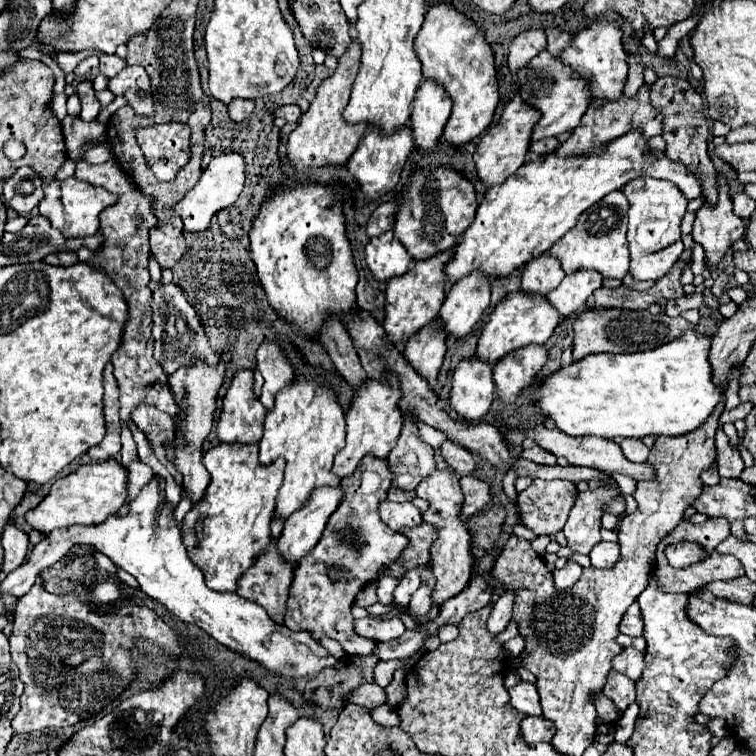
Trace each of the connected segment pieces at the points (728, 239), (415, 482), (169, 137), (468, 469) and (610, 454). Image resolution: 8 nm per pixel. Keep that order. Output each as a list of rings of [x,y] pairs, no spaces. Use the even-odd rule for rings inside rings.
[[[718,175],[718,187],[718,205],[712,207],[704,203],[696,215],[692,231],[692,239],[704,249],[706,269],[710,271],[714,271],[726,251],[746,235],[746,223],[732,213],[724,175]]]
[[[404,423],[400,439],[388,457],[388,465],[394,473],[392,487],[404,491],[414,491],[436,469],[434,449],[418,437],[414,423]]]
[[[164,123],[138,129],[136,135],[146,161],[158,181],[172,181],[176,171],[190,159],[190,127]]]
[[[446,441],[446,443],[442,443],[440,447],[442,447],[442,457],[444,457],[444,461],[446,461],[460,477],[472,475],[472,473],[476,471],[476,463],[474,463],[472,453],[470,453],[468,449],[464,449],[464,447],[460,447],[460,445],[452,443],[452,441]]]
[[[538,425],[534,429],[530,429],[526,435],[524,433],[518,433],[518,431],[512,431],[512,429],[504,429],[504,435],[506,435],[506,441],[510,445],[522,445],[526,439],[538,443],[540,447],[548,449],[550,453],[554,453],[556,457],[566,457],[570,465],[582,465],[582,467],[592,467],[592,469],[598,469],[602,473],[622,473],[622,475],[628,475],[636,481],[650,481],[654,479],[654,471],[650,469],[650,463],[644,461],[644,463],[630,463],[626,461],[620,445],[612,439],[602,439],[602,437],[570,437],[558,429],[546,429],[544,425]]]

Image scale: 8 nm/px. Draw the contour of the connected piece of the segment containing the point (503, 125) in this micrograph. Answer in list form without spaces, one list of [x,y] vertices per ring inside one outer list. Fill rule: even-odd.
[[[516,93],[512,97],[512,101],[506,105],[500,121],[492,127],[488,127],[482,137],[480,137],[480,143],[476,147],[476,153],[474,153],[474,163],[476,163],[476,171],[478,171],[478,177],[484,181],[484,185],[488,187],[494,187],[494,185],[500,185],[502,181],[506,181],[520,165],[524,165],[526,161],[526,153],[528,153],[528,147],[530,147],[530,135],[532,135],[532,129],[534,125],[540,121],[542,113],[538,113],[538,109],[534,109],[532,105],[528,105],[520,93]]]

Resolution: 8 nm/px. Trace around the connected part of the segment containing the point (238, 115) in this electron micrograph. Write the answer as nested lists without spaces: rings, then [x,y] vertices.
[[[234,99],[230,105],[228,105],[228,113],[230,113],[230,119],[240,123],[244,119],[248,119],[254,111],[256,103],[252,99]]]

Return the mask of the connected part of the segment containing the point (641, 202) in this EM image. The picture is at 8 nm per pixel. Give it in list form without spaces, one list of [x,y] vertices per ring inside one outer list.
[[[640,177],[624,185],[624,195],[630,203],[630,223],[628,223],[628,245],[630,245],[630,275],[636,281],[658,281],[664,277],[682,253],[680,245],[680,221],[686,213],[684,193],[666,179]]]

